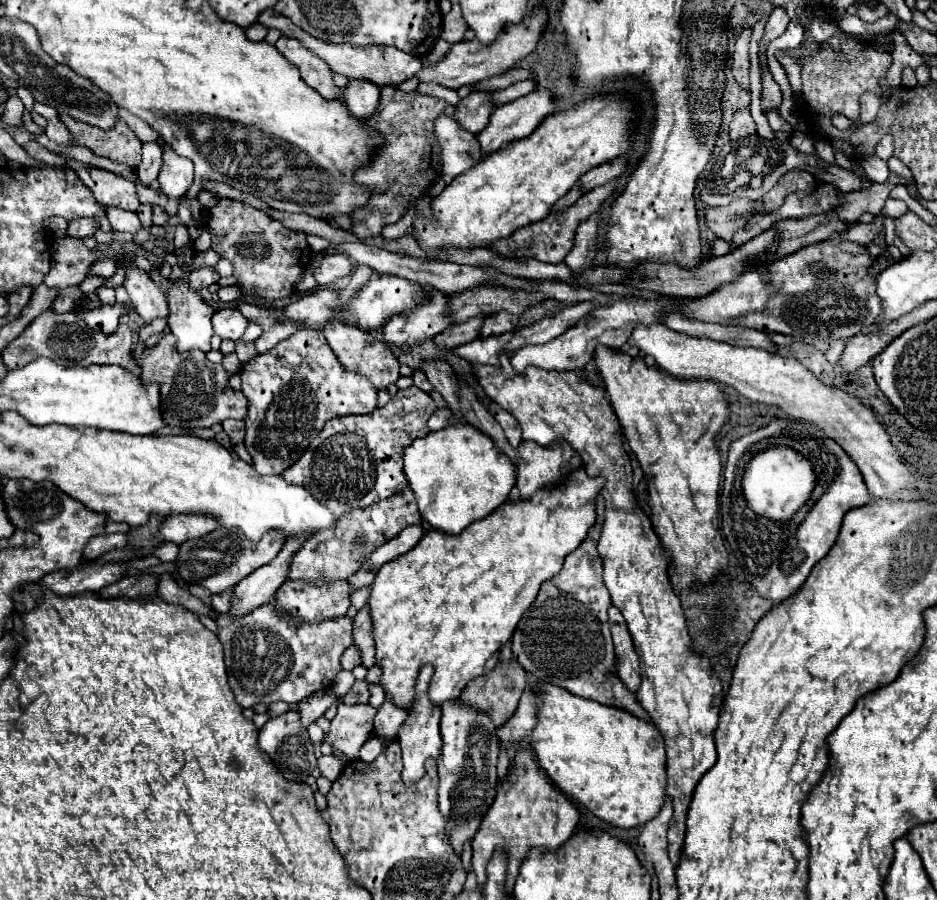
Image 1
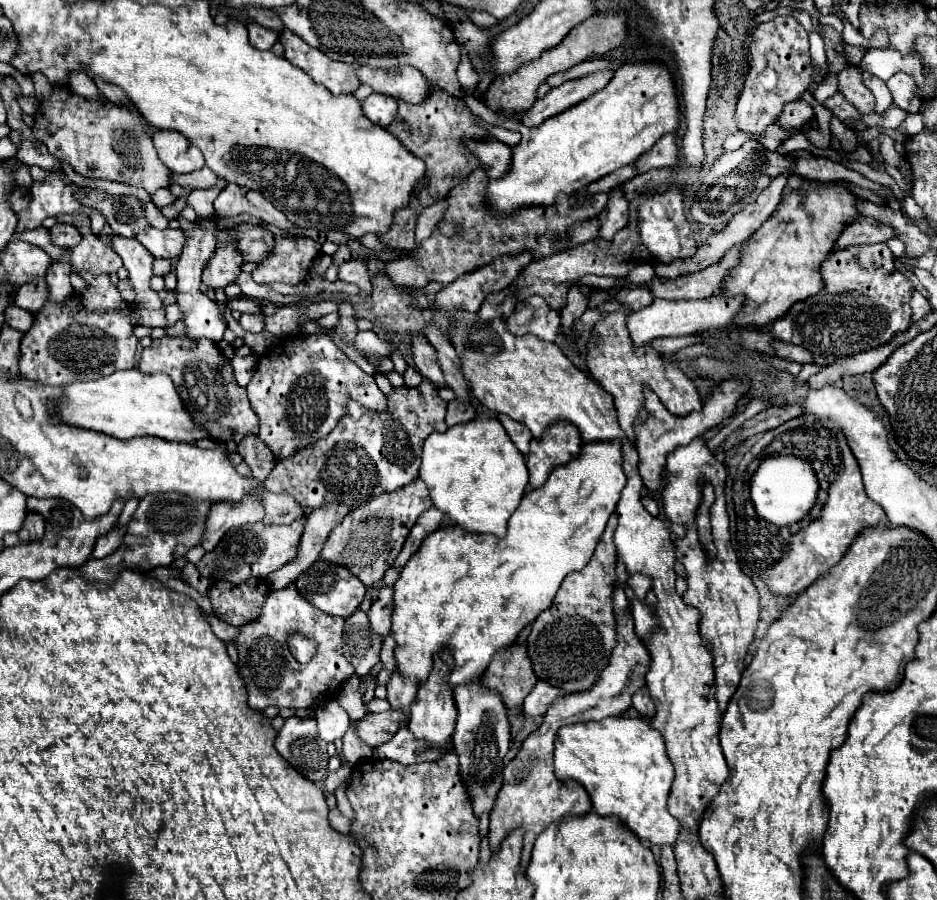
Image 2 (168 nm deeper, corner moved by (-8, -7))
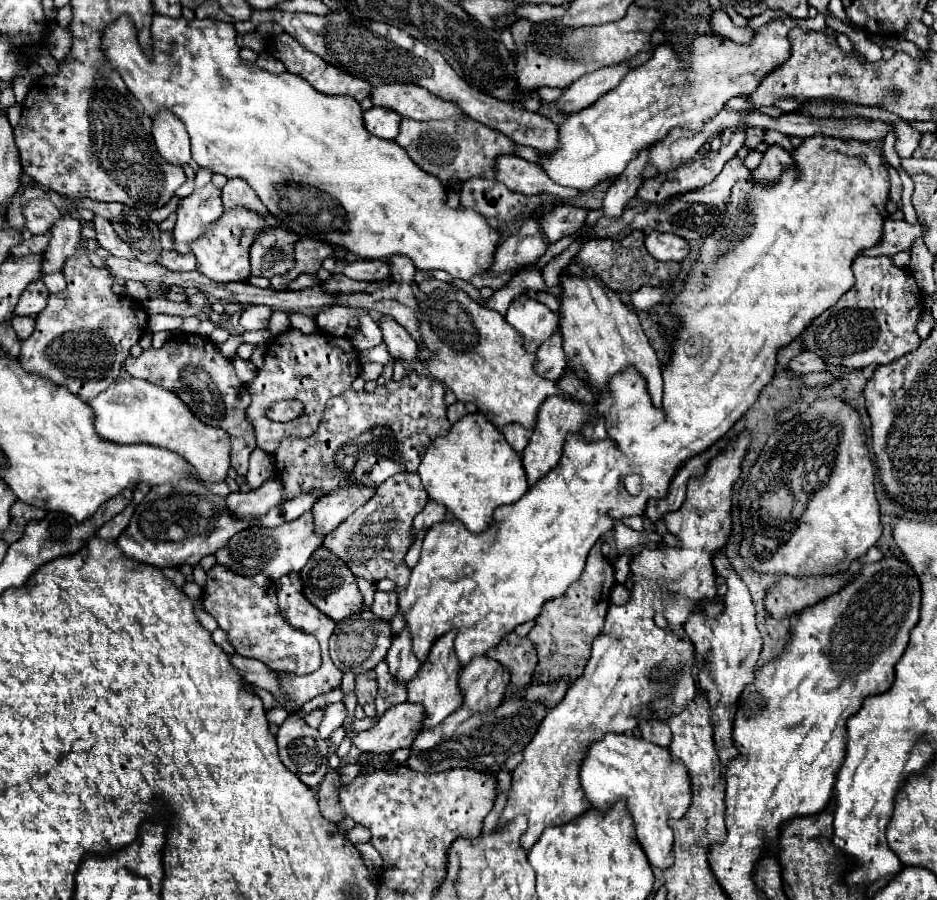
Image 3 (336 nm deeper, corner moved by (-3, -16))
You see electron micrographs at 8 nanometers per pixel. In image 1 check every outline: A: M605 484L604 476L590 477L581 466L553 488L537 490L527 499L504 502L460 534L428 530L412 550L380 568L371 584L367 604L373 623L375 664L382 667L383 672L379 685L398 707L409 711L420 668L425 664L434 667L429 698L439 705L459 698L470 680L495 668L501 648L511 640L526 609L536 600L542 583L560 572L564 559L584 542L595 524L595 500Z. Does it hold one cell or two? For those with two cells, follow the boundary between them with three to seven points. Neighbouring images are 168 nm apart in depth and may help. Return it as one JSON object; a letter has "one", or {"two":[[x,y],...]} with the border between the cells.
{"A":"one"}

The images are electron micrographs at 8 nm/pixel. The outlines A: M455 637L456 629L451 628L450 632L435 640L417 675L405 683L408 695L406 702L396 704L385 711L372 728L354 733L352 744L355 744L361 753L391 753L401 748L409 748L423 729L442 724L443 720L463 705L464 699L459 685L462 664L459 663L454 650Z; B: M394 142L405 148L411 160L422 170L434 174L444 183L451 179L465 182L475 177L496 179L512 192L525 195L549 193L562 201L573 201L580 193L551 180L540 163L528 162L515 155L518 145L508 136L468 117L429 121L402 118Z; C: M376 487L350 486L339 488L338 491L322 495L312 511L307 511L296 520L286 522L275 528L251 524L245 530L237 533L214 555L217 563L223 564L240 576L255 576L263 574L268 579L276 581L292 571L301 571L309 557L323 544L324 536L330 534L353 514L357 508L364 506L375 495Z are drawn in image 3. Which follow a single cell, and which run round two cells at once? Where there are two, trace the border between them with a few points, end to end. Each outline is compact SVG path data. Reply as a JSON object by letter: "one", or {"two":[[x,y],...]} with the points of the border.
{"A":{"two":[[406,701],[417,702],[423,708],[422,726],[424,728]]},"B":{"two":[[514,155],[501,154],[495,160],[496,178]]},"C":{"two":[[312,510],[314,528],[323,537]]}}

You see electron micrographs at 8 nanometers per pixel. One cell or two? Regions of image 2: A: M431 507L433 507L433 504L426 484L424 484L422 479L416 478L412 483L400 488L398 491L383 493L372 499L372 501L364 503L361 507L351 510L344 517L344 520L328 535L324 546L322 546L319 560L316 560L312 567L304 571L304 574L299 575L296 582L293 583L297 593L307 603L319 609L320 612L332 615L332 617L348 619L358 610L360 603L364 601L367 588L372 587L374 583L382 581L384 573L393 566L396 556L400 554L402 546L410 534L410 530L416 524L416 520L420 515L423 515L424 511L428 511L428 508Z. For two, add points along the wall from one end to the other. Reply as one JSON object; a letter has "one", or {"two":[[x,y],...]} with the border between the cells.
{"A":{"two":[[319,560],[344,566],[366,588]]}}

